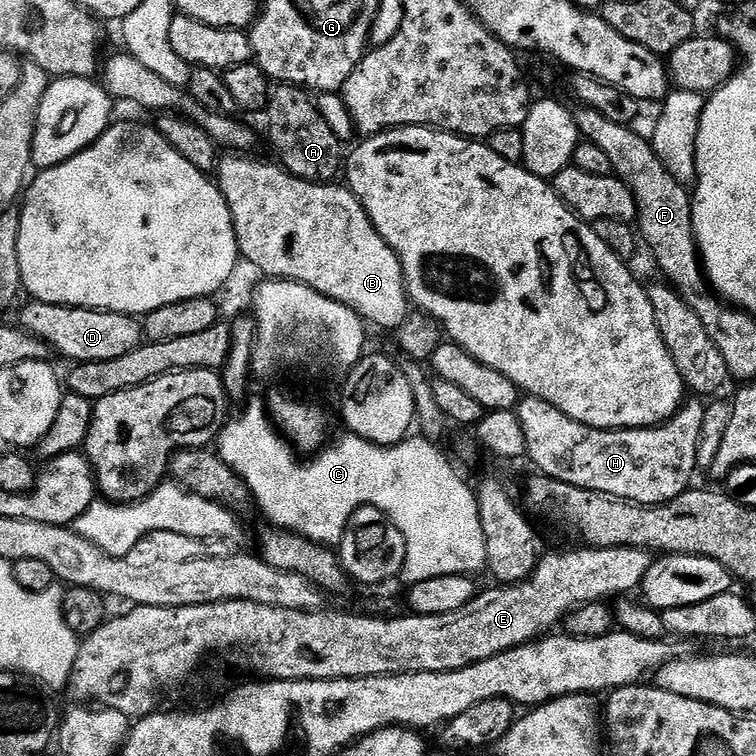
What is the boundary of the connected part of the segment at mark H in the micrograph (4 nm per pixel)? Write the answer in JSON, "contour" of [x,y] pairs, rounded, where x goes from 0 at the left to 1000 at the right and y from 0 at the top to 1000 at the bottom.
{"contour":[[[694,522],[680,544],[696,577],[697,607],[704,607],[708,623],[726,630],[739,640],[774,646],[782,651],[812,653],[841,667],[880,667],[911,649],[915,628],[923,624],[923,574],[929,574],[929,553],[934,534],[926,526],[910,526],[899,541],[876,561],[862,566],[782,566],[728,537],[710,524]]]}

